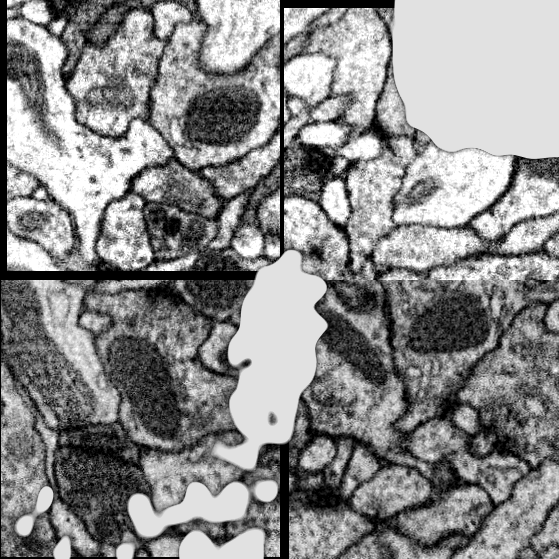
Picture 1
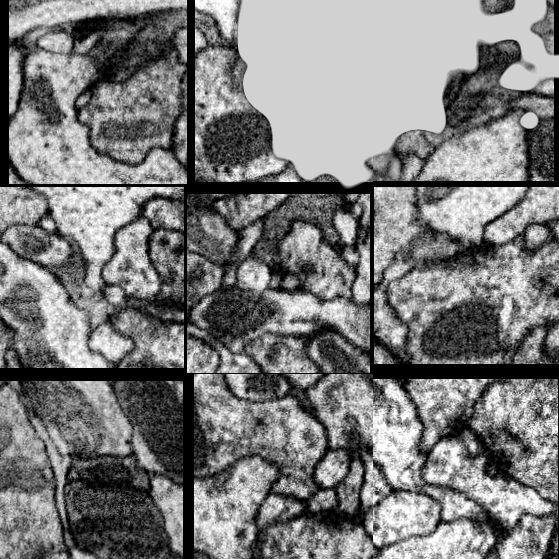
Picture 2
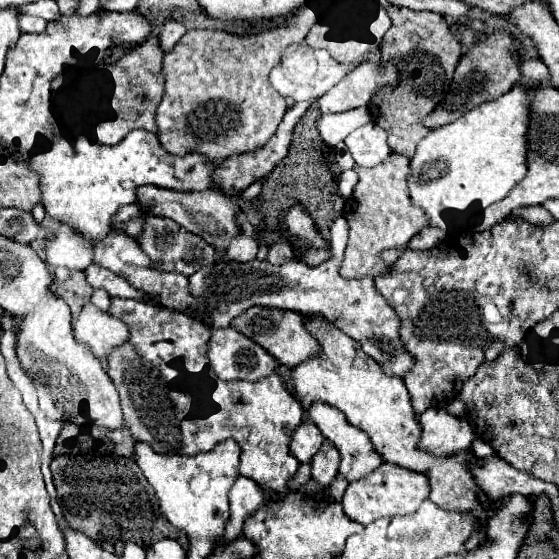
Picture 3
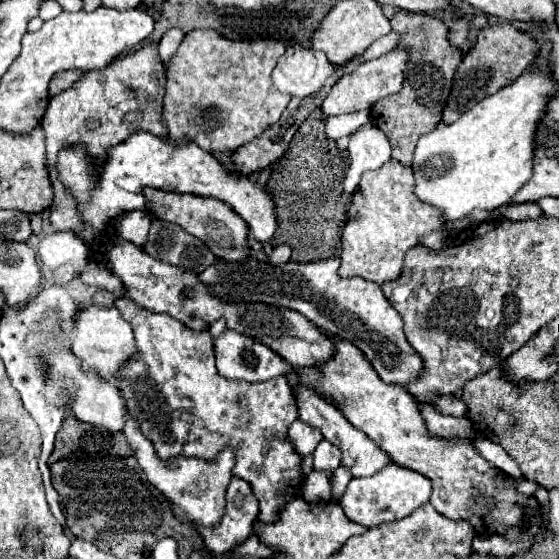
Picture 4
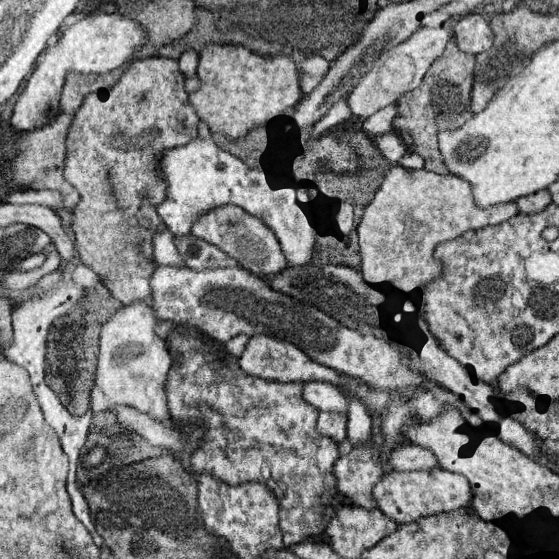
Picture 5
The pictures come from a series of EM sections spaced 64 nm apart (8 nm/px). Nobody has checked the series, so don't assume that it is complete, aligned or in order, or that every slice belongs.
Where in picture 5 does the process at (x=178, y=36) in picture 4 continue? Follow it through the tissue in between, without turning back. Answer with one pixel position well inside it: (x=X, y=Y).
(x=189, y=63)

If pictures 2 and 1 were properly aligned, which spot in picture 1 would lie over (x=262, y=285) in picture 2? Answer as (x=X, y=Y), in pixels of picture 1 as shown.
(x=256, y=248)

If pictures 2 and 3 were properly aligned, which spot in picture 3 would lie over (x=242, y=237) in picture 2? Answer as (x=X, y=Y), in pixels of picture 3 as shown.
(x=231, y=209)

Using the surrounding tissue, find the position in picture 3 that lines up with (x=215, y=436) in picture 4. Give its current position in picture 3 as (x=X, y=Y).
(x=215, y=436)

